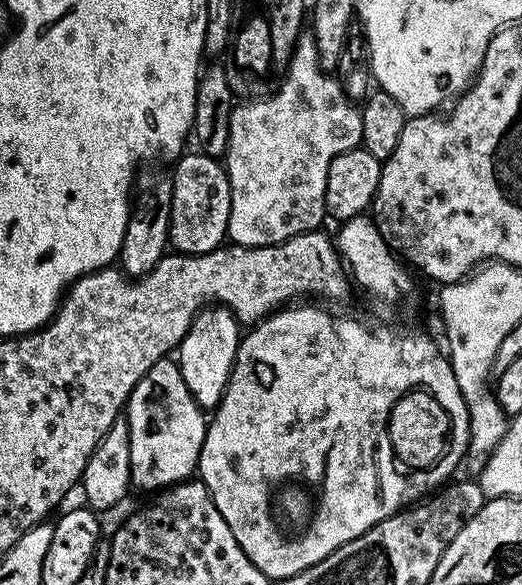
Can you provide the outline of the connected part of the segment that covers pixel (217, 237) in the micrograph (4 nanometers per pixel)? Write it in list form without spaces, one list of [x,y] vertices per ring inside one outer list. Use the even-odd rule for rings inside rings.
[[[200,150],[180,155],[171,181],[171,234],[169,244],[184,256],[203,256],[227,240],[231,187],[226,167]]]

